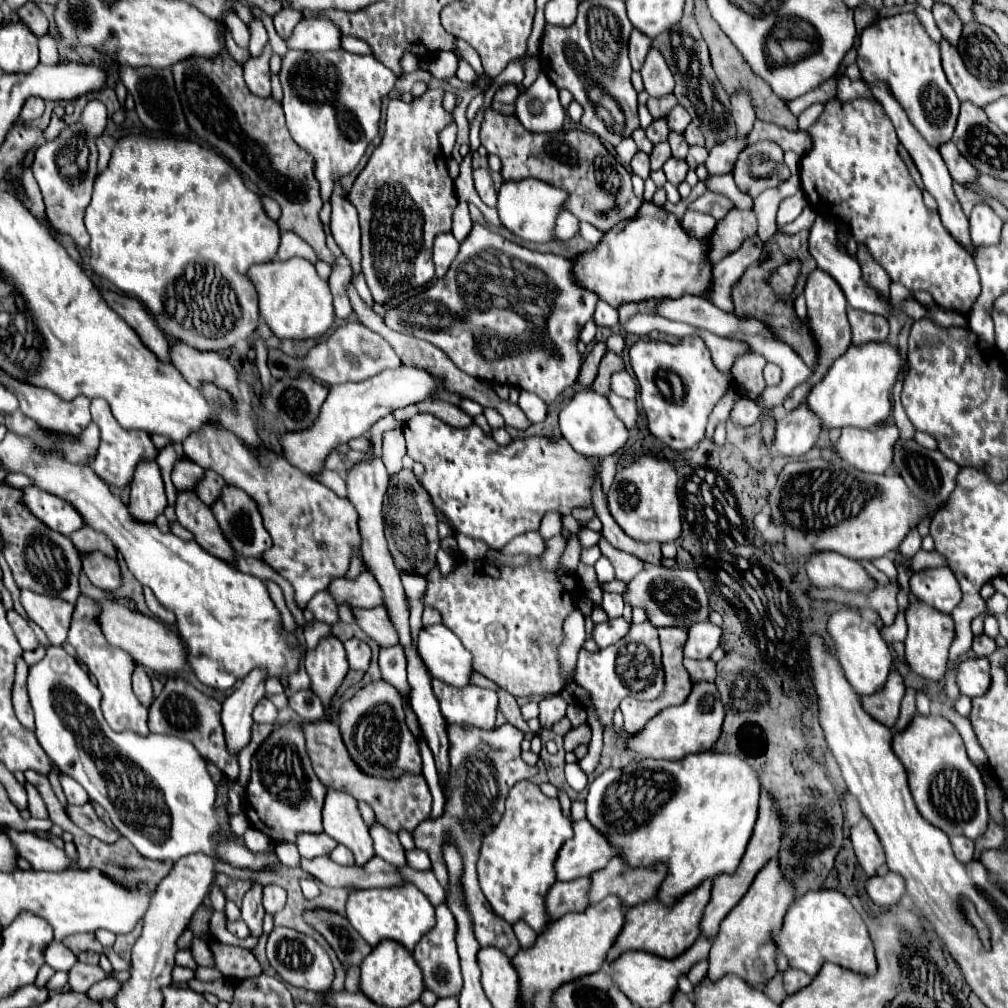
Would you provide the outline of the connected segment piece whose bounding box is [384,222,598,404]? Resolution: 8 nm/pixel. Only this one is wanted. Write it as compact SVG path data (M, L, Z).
M476 222L468 238L460 244L460 252L446 276L434 280L422 294L394 310L388 310L384 320L392 330L414 334L416 338L438 346L462 372L492 384L506 384L534 392L546 404L552 404L578 378L582 356L576 344L580 340L582 326L594 316L596 302L598 296L594 292L574 286L568 258L532 252L504 240L500 234Z

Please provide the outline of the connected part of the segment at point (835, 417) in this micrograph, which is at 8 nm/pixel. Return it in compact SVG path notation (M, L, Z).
M868 342L866 346L850 346L834 360L822 382L814 384L806 404L820 418L822 428L862 428L868 430L886 422L892 410L892 386L902 368L898 350L888 342Z

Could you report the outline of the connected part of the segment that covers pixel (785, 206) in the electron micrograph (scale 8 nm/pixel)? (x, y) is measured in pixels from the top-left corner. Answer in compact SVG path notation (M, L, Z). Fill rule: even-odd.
M798 190L794 196L784 198L784 200L780 202L780 208L778 208L776 224L778 224L778 226L786 226L786 224L794 222L794 220L800 216L800 212L802 212L804 206L806 206L806 196L804 196L800 190Z

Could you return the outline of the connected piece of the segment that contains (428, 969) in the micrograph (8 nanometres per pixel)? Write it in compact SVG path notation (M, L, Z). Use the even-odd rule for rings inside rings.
M446 902L436 906L436 926L428 934L424 934L420 942L414 946L414 958L424 972L426 988L436 992L438 998L460 994L462 974L460 974L460 958L458 958L458 948L456 948L456 920L450 908L446 908Z

